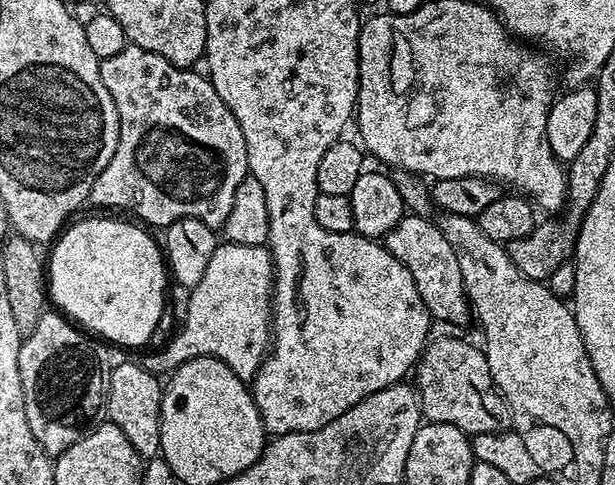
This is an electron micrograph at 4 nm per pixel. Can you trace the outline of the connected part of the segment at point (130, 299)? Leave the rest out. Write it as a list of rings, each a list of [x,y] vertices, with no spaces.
[[[119,216],[107,217],[111,218],[83,218],[80,222],[72,221],[58,235],[57,241],[50,247],[49,298],[54,305],[56,302],[60,306],[56,307],[68,319],[86,328],[92,335],[100,339],[108,338],[119,346],[146,347],[169,294],[169,271],[165,265],[165,254],[160,243],[156,239],[154,242],[142,225],[134,221],[122,222],[119,219],[122,217]]]

